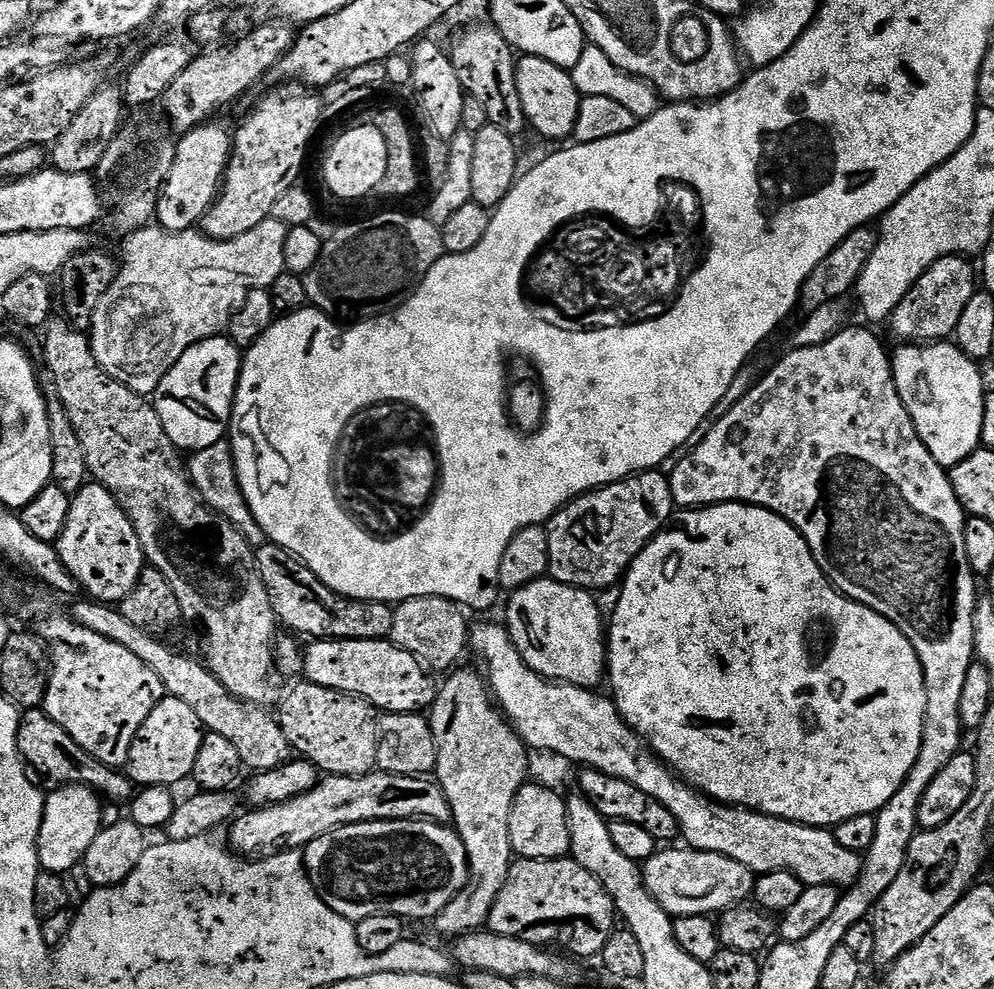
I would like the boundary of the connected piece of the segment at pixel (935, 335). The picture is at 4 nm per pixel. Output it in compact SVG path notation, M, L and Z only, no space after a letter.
M967 256L938 258L938 262L934 262L934 266L930 266L918 282L914 282L906 298L902 298L902 302L892 311L890 327L900 342L921 345L955 337L958 321L978 290L978 268L972 263Z

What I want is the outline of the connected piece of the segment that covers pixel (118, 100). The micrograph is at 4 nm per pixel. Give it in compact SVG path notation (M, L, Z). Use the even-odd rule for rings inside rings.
M105 84L90 98L90 101L75 115L70 126L60 135L60 139L50 148L50 164L58 172L66 174L95 173L102 162L110 142L120 131L126 113L123 91L119 85Z

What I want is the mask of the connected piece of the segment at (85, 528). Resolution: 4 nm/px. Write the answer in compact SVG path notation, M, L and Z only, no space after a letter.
M95 482L86 483L76 491L76 495L72 497L70 514L66 514L66 526L62 526L62 534L54 543L58 558L62 558L62 566L70 570L77 585L81 589L85 588L88 591L85 593L91 599L101 604L119 605L120 600L126 598L130 590L134 590L142 570L146 567L142 542L134 530L132 519L122 510L114 494L110 494L106 486Z

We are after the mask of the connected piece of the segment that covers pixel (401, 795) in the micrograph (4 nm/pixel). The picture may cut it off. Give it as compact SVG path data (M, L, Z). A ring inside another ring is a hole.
M379 770L370 771L365 776L325 775L306 794L298 794L298 798L247 811L241 811L227 829L227 843L231 851L245 858L263 858L277 856L279 852L302 850L314 842L314 838L322 838L322 834L354 822L422 819L448 822L452 818L450 802L435 779L428 776L395 776Z

